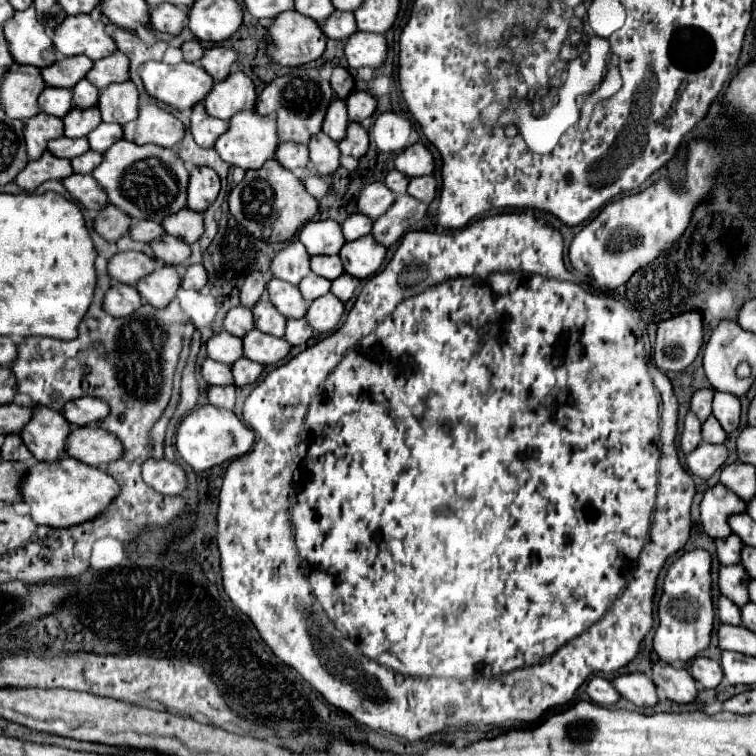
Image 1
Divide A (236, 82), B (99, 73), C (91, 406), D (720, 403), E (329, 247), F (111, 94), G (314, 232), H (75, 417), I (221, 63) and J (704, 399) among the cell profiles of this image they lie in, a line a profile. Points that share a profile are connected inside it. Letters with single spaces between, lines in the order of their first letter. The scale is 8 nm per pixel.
A
B
C H
D
E G
F
I
J

